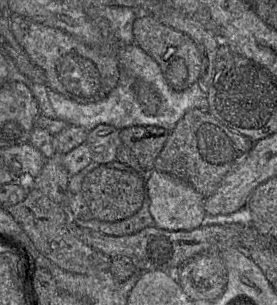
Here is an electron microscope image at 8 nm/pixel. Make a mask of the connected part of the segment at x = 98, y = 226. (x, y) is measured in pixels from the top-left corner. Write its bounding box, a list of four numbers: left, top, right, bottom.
[73,197,155,237]

